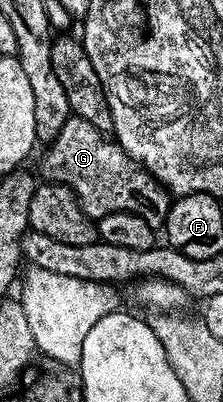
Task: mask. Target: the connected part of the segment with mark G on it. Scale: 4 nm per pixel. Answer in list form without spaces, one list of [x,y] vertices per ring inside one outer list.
[[[68,117],[66,127],[62,127],[60,134],[45,148],[48,149],[44,153],[47,180],[67,185],[87,217],[99,219],[126,211],[142,215],[152,229],[163,230],[170,204],[168,190],[147,171],[142,172],[140,164],[119,143],[112,139],[104,141],[104,137],[94,123],[86,123],[81,117]]]

